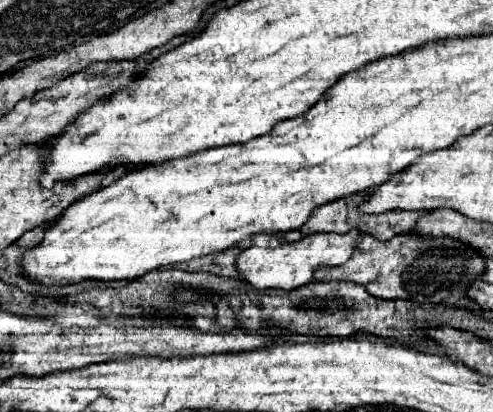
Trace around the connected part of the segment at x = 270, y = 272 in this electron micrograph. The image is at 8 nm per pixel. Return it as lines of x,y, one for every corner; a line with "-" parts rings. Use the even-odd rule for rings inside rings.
258,234
254,236
252,246
238,254
236,270
256,290
294,290
312,282
314,272
320,266
342,266
354,252
354,244
358,244
358,240
360,234
310,234
298,242
288,244
282,240
282,234

